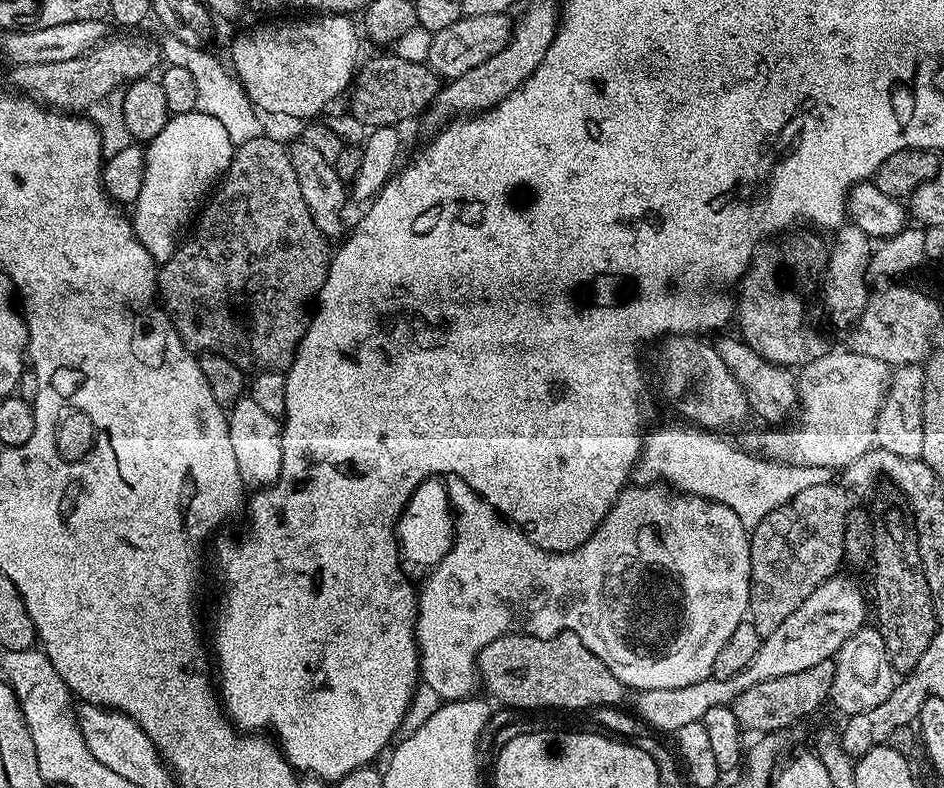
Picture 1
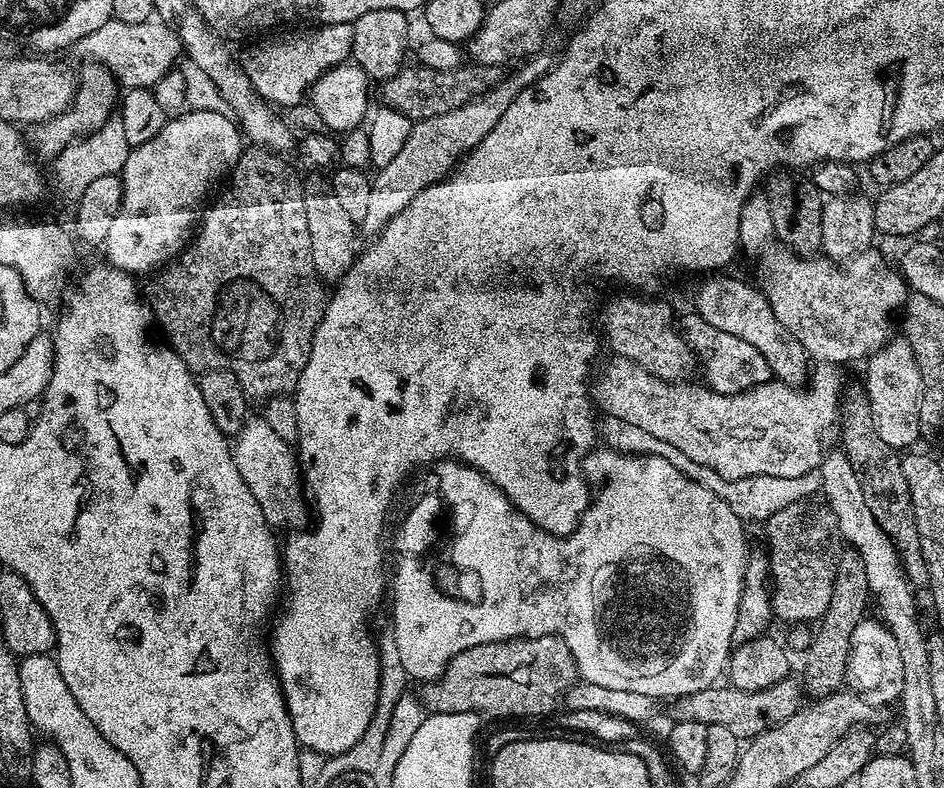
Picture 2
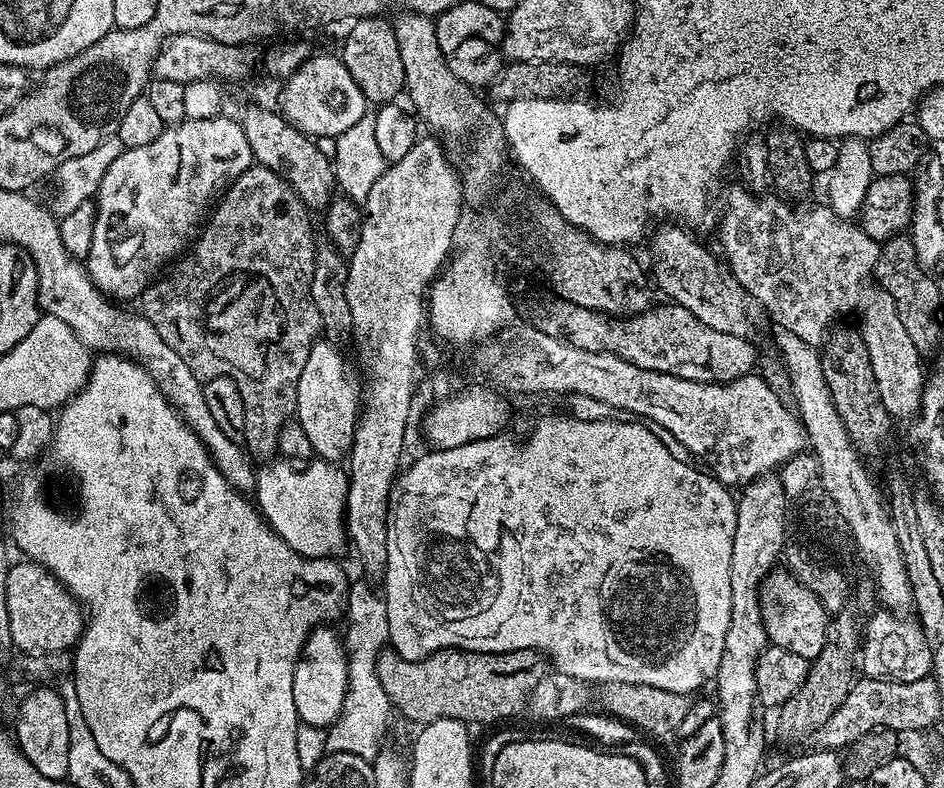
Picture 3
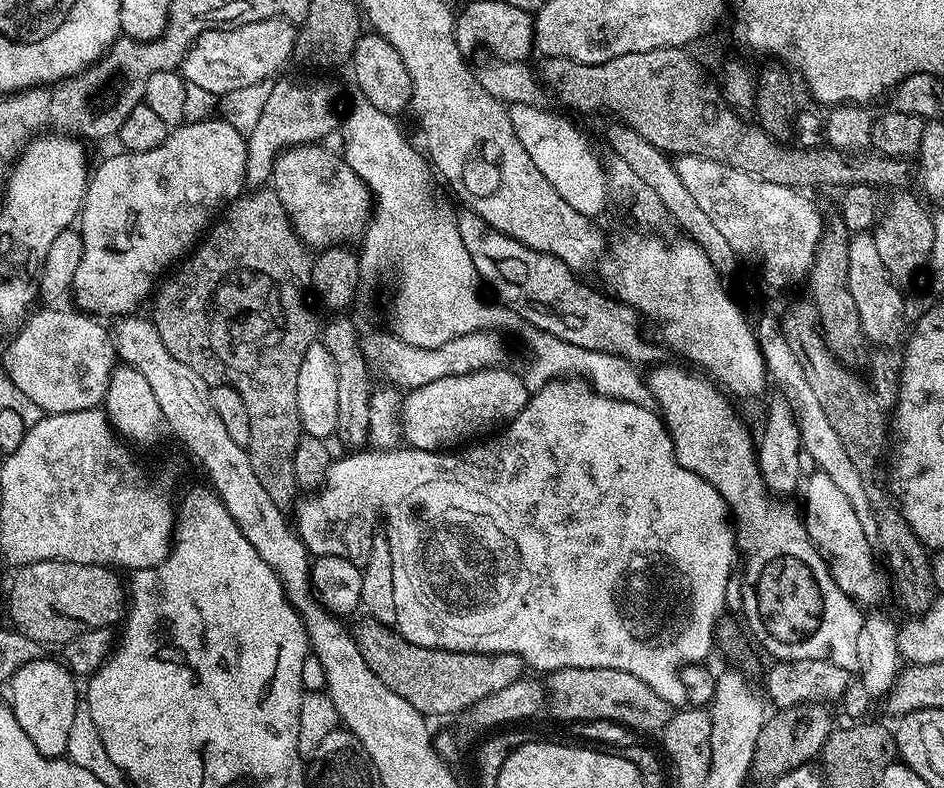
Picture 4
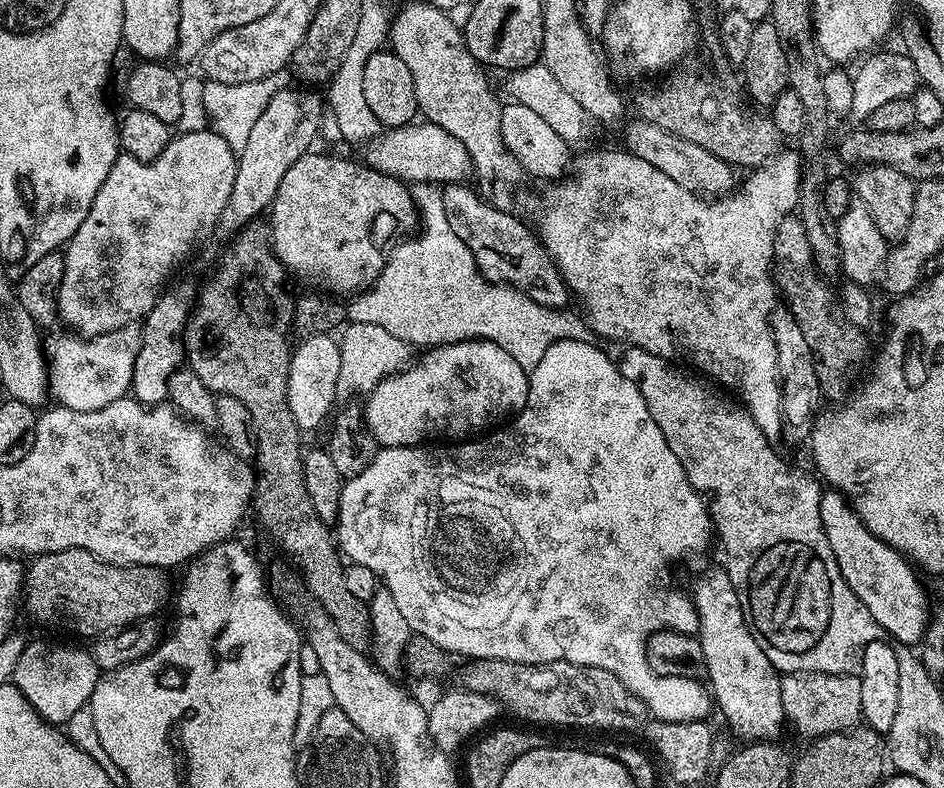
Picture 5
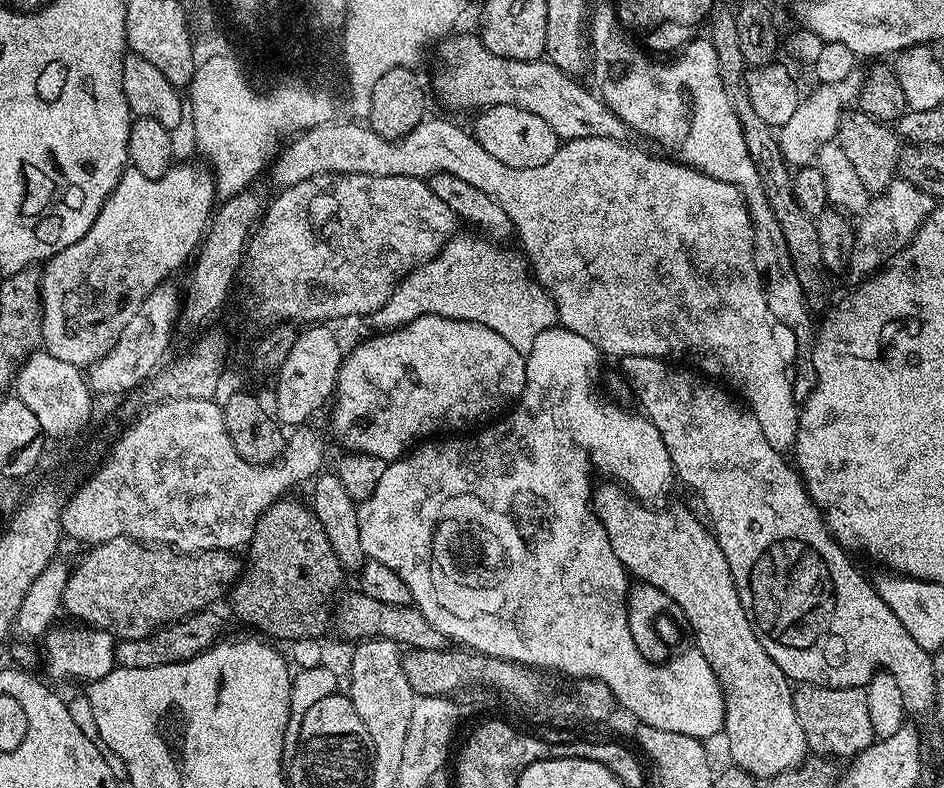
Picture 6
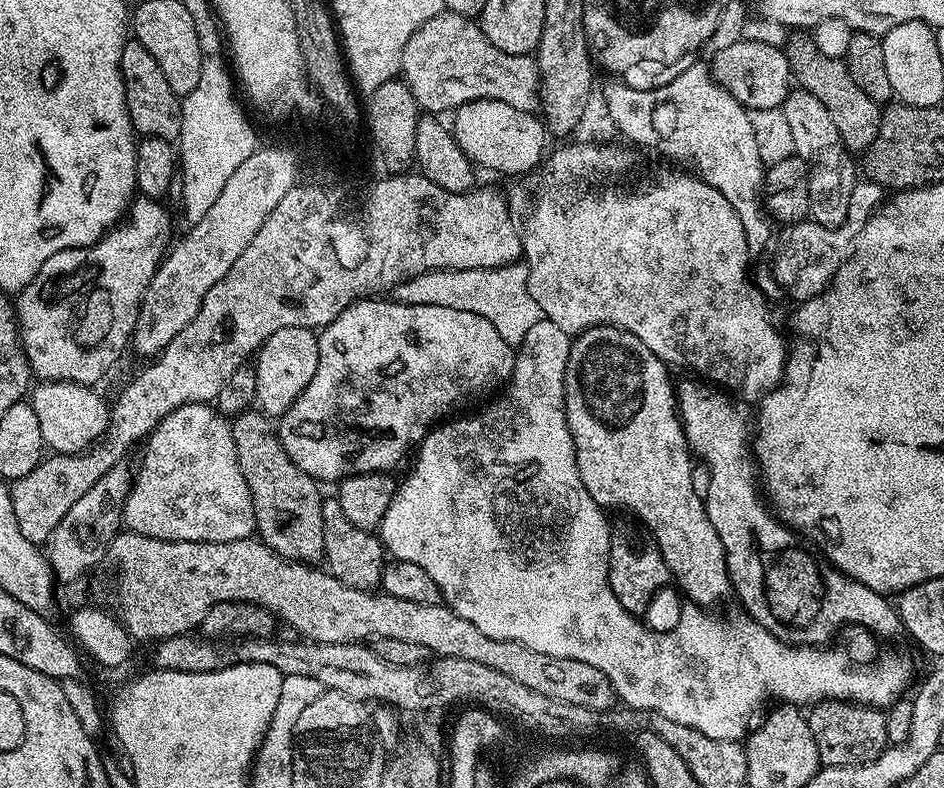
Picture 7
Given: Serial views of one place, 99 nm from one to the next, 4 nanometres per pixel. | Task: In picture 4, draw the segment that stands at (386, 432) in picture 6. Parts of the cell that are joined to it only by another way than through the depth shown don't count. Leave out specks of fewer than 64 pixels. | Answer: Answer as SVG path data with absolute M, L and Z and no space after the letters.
M508 366L483 368L426 382L426 386L411 389L403 397L403 443L409 448L439 452L459 445L456 444L459 440L487 437L493 430L507 426L528 405L529 395L523 379L517 373L515 376Z

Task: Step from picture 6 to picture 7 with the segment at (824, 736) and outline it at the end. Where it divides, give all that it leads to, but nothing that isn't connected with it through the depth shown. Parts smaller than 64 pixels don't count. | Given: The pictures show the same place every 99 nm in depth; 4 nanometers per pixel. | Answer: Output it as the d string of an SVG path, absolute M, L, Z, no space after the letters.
M821 700L806 712L810 734L814 734L814 746L818 746L821 765L865 764L889 747L887 718L879 708L867 708L864 704L849 704L847 700Z

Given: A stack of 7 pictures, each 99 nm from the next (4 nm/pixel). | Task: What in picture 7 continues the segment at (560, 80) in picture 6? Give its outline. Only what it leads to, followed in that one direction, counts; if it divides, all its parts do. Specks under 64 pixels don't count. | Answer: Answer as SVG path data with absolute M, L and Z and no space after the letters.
M447 10L423 24L410 38L410 42L406 42L400 59L400 70L416 103L428 114L452 114L466 102L475 100L506 102L506 106L514 106L518 110L531 113L535 113L540 104L540 71L535 59L531 55L519 56L506 54L506 50L498 50L498 46L494 46L486 38L475 19Z

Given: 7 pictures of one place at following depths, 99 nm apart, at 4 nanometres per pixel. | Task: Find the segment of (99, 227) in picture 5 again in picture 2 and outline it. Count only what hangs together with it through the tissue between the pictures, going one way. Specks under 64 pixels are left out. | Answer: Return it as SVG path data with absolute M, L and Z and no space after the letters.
M160 132L154 138L150 138L150 142L142 142L137 148L131 149L129 157L126 158L125 166L118 173L122 182L122 202L120 203L120 213L114 218L114 222L110 222L110 230L106 234L102 245L102 251L105 252L107 263L113 268L130 272L133 274L141 274L140 272L155 273L157 270L165 267L173 258L180 255L189 243L190 237L193 235L197 224L192 221L192 212L196 212L196 204L200 203L200 192L204 192L204 184L208 184L208 176L212 176L212 172L220 172L220 164L224 164L224 160L184 160L184 156L168 156L168 132Z

